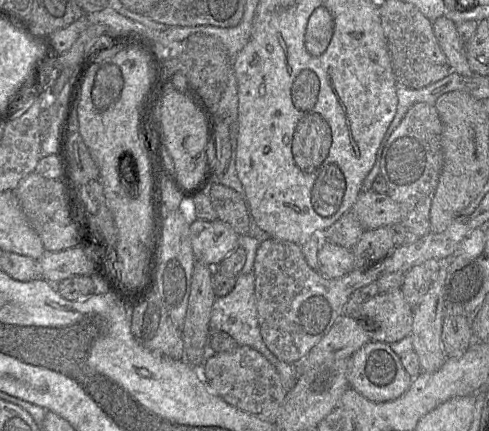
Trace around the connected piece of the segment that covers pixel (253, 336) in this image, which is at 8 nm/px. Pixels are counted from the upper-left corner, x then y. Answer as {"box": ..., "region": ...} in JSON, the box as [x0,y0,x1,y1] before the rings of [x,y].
{"box":[210,272,298,392],"region":[[[253,272],[239,273],[233,290],[226,296],[216,298],[211,312],[210,330],[223,331],[229,334],[239,345],[249,346],[260,352],[276,368],[287,392],[295,386],[298,379],[297,366],[277,358],[261,336]]]}

